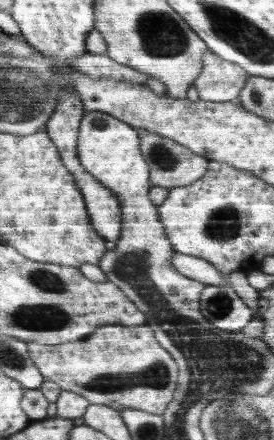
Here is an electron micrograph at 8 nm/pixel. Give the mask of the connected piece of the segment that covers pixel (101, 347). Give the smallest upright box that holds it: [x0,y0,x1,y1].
[28,325,179,414]

